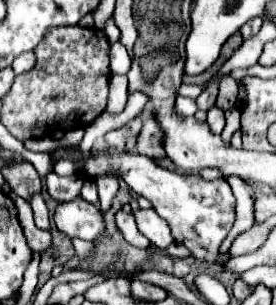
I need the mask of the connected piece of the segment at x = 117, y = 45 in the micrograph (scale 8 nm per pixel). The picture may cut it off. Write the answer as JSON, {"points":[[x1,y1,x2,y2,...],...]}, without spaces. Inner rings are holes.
{"points":[[118,41,110,45,110,68,113,74,127,74,131,57,126,48]]}

